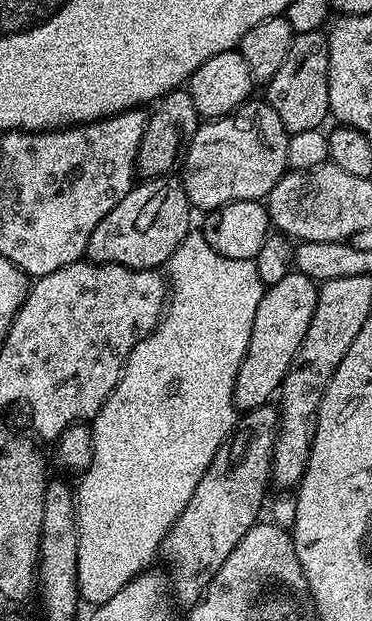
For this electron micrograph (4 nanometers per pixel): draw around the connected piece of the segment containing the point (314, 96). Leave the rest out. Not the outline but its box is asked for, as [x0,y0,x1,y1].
[267,30,330,135]

